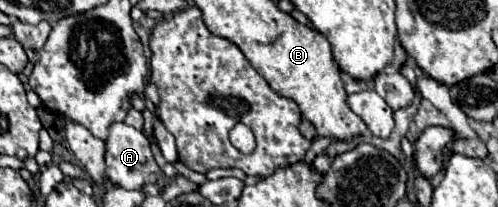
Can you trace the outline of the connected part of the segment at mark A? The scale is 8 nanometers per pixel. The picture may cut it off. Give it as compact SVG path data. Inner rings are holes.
M126 122L110 124L106 140L106 178L124 190L142 190L142 186L156 182L158 176L160 166L154 160L150 142L144 132L136 130L134 126L128 126Z

